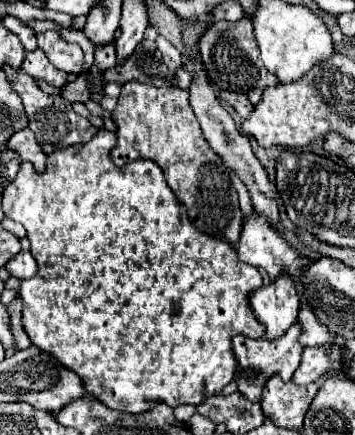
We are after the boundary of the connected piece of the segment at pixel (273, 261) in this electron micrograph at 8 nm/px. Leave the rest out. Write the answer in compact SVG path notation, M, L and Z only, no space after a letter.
M252 216L244 220L242 236L238 242L238 258L246 264L260 266L274 280L280 272L288 272L296 282L308 260L300 260L300 254L292 250L286 240L262 218Z

